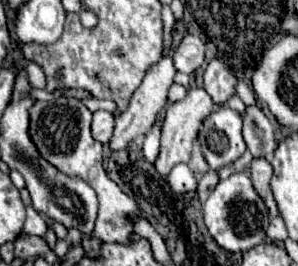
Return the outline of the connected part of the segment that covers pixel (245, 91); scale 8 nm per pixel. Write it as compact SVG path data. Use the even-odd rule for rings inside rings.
M236 82L236 94L244 100L244 104L256 104L256 98L254 98L254 92L248 84L244 82Z

